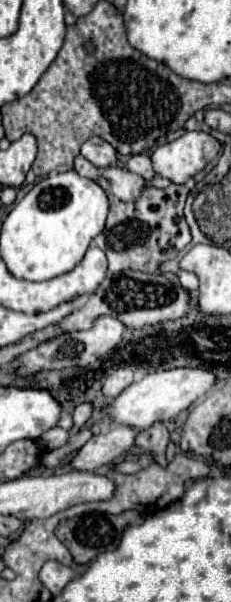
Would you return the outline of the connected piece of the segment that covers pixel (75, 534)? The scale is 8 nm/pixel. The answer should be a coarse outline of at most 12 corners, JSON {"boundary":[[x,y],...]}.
{"boundary":[[135,510],[91,512],[63,520],[57,538],[75,562],[117,548]]}

